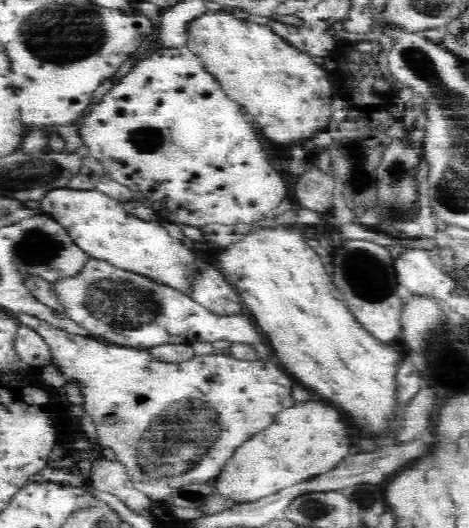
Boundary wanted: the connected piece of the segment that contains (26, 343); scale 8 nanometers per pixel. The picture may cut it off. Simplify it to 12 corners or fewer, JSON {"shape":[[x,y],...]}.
{"shape":[[20,323],[16,349],[25,362],[45,367],[52,360],[48,342]]}

